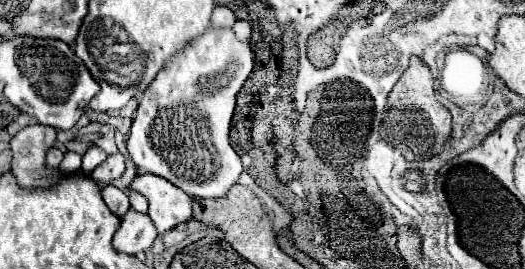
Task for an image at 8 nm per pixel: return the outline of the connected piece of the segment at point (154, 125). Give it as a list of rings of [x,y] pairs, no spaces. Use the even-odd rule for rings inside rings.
[[[209,27],[191,45],[175,53],[145,89],[131,125],[127,149],[137,169],[167,179],[191,197],[221,197],[223,193],[205,187],[209,179],[199,177],[199,169],[243,169],[229,143],[229,125],[235,97],[251,71],[253,51],[249,43],[235,37],[231,27]]]

